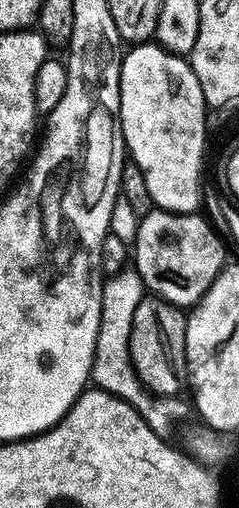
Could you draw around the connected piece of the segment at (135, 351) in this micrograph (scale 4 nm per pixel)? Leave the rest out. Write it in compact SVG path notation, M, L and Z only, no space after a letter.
M145 297L134 309L134 325L130 329L130 357L148 393L153 396L176 395L186 383L186 325L185 312L164 299Z

